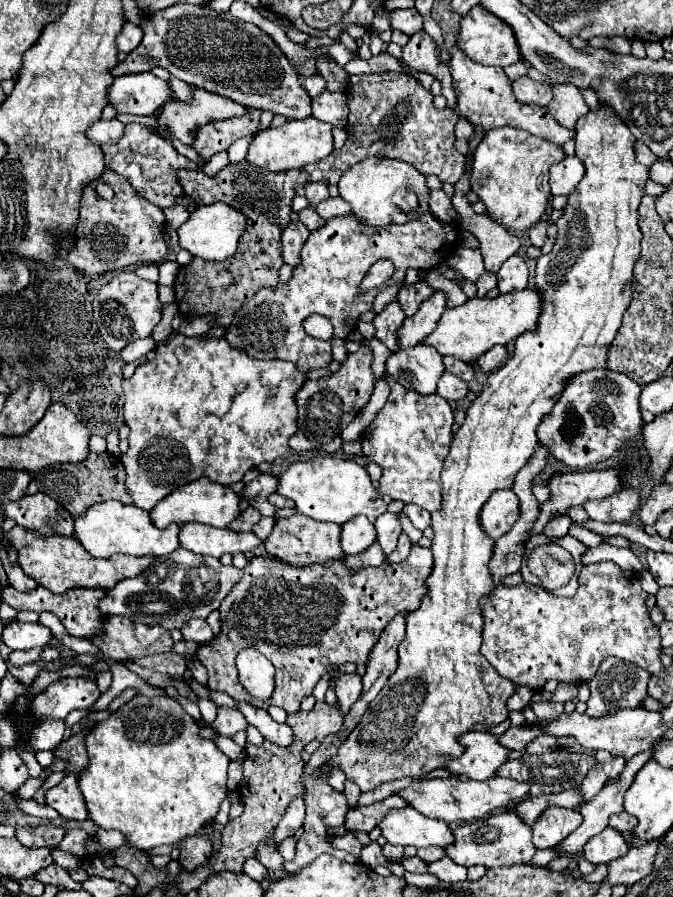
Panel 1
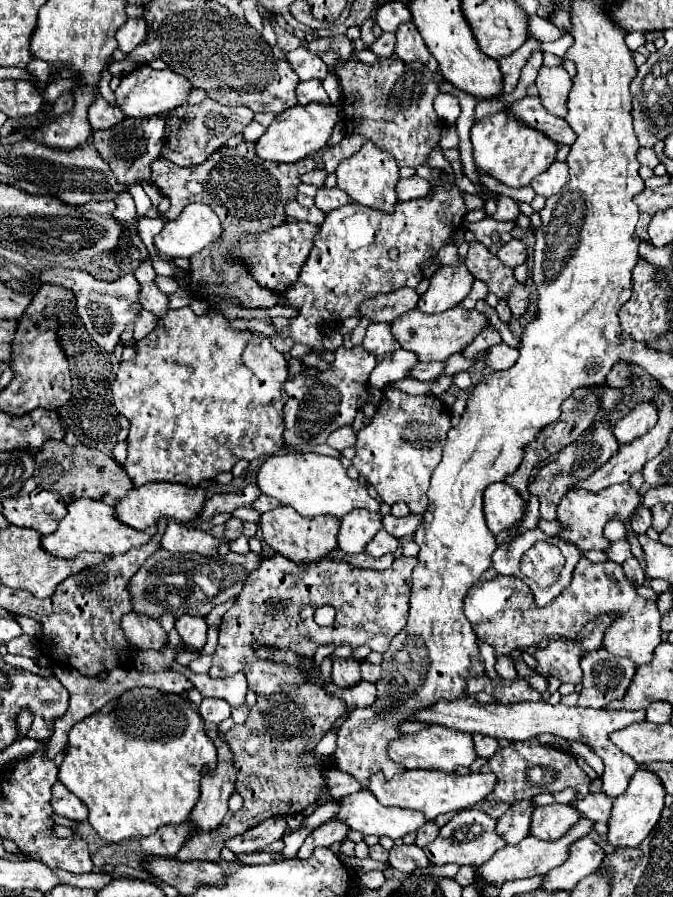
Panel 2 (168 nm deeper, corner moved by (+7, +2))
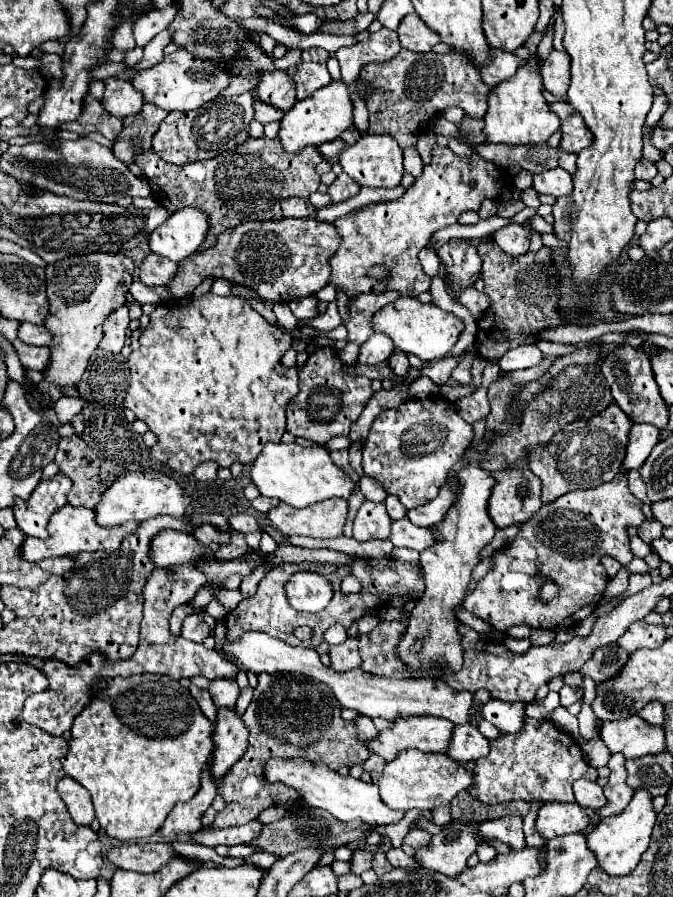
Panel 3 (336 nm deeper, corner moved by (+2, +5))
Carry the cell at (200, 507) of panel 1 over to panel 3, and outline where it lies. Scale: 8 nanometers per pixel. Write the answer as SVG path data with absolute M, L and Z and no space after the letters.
M140 471L140 473L126 473L120 479L116 479L106 489L104 499L94 507L94 511L96 511L96 521L102 527L112 527L112 525L124 525L126 521L142 523L158 515L182 517L190 503L192 503L192 497L186 495L184 489L168 475L158 471Z

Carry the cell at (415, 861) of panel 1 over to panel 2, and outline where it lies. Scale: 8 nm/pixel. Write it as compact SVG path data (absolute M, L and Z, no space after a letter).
M395 844L389 850L389 864L405 874L411 874L415 868L429 866L427 856L417 844Z

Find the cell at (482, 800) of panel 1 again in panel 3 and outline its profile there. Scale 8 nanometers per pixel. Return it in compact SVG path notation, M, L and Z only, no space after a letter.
M408 749L402 751L394 761L388 761L382 773L364 773L360 779L366 783L376 783L380 787L382 801L390 809L432 811L438 805L448 805L460 791L470 789L474 773L464 769L454 759L448 759L448 755Z

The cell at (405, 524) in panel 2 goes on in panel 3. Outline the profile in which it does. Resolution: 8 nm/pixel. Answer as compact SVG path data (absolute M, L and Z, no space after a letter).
M444 483L440 489L440 495L432 503L408 509L406 517L410 519L410 523L416 523L416 527L430 527L430 525L438 523L444 517L444 513L448 511L448 507L452 505L454 491L456 491L456 485Z

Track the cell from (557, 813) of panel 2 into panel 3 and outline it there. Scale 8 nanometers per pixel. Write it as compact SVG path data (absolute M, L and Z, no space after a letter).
M544 803L536 819L536 829L546 841L568 833L582 833L588 825L590 819L578 803Z

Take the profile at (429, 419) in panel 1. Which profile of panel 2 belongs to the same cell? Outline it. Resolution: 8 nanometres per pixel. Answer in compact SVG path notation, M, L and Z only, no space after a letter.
M385 390L385 404L371 424L357 434L357 456L353 466L389 506L405 502L411 512L423 514L429 506L429 478L441 462L443 444L451 428L451 414L435 396L411 396L399 390Z

